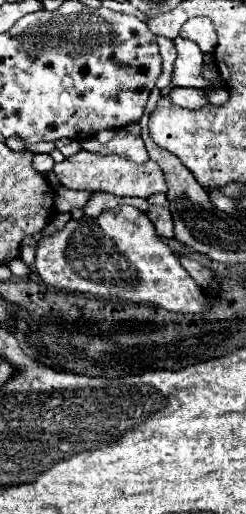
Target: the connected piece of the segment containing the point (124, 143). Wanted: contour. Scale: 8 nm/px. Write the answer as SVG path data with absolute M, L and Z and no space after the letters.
M117 130L115 138L107 144L99 144L99 140L87 138L85 142L81 142L81 148L89 150L89 152L115 152L117 156L127 156L129 160L135 160L137 164L149 160L143 140L139 136L129 134L127 130Z

